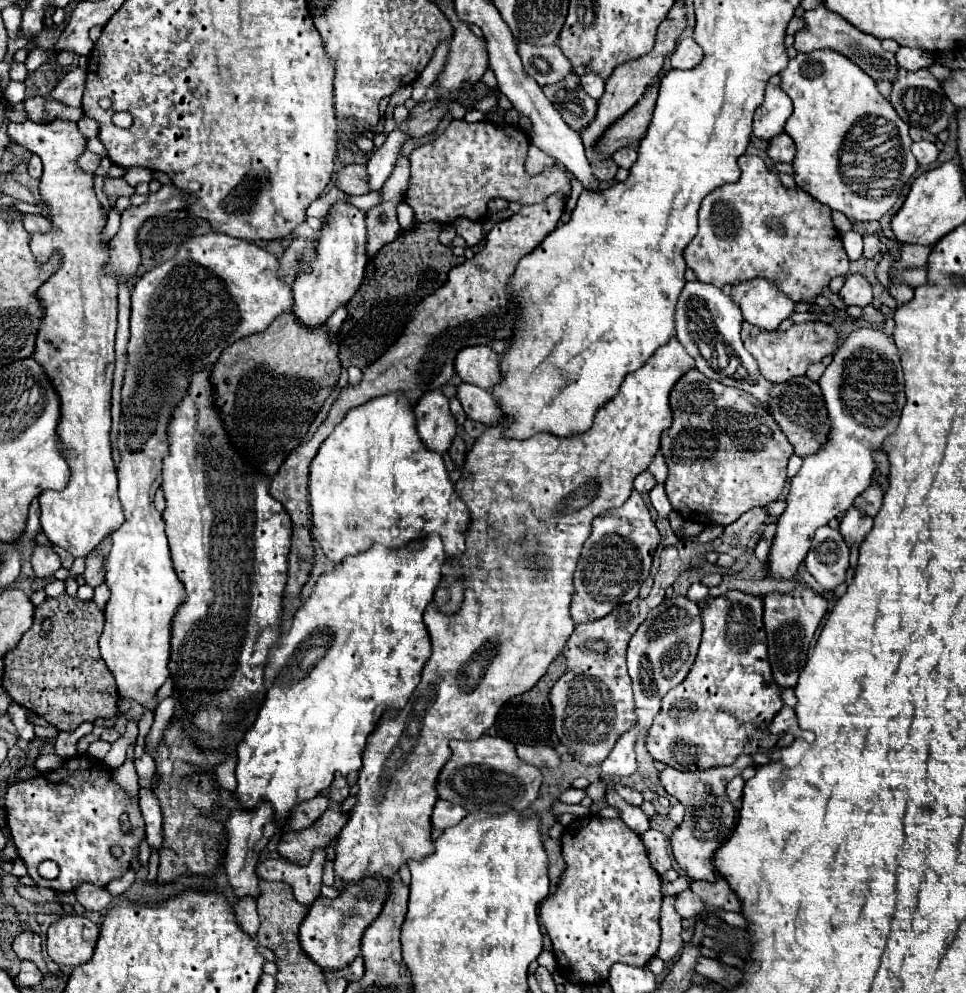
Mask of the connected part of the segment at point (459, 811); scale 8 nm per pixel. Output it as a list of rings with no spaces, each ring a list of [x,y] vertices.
[[[438,800],[434,806],[432,824],[434,824],[434,828],[450,828],[450,826],[458,824],[466,814],[468,812],[462,806],[456,806],[446,800]]]

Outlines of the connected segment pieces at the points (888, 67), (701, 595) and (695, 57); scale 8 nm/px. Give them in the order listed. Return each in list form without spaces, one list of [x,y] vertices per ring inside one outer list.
[[[818,6],[814,10],[808,10],[804,12],[804,22],[806,26],[802,30],[796,32],[796,42],[794,42],[794,48],[798,52],[812,52],[812,50],[822,50],[822,48],[830,48],[830,50],[836,50],[840,54],[844,54],[846,58],[850,58],[854,64],[858,64],[868,76],[872,76],[874,80],[894,80],[896,78],[896,72],[898,72],[898,64],[896,64],[896,58],[892,52],[886,52],[880,44],[878,38],[870,36],[870,34],[864,34],[864,32],[858,32],[856,26],[852,26],[848,20],[840,18],[838,14],[830,12],[826,6]]]
[[[696,582],[696,584],[692,584],[690,590],[688,590],[688,598],[692,598],[694,602],[702,602],[704,598],[708,598],[708,588],[706,588],[704,584]]]
[[[686,38],[686,40],[678,42],[676,50],[670,56],[670,64],[672,64],[672,68],[682,68],[682,70],[694,68],[700,64],[702,56],[704,56],[702,48],[692,38]]]

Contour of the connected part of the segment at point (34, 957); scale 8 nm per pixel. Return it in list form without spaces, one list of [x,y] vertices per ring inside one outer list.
[[[24,930],[20,936],[14,938],[12,948],[14,948],[14,952],[18,954],[20,960],[32,960],[42,972],[46,972],[46,964],[42,960],[42,946],[40,946],[38,934],[34,934],[32,930]]]

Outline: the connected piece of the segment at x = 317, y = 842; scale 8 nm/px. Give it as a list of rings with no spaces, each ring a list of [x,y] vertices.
[[[336,776],[330,786],[330,808],[318,818],[318,822],[304,830],[286,830],[278,844],[278,854],[284,860],[290,860],[298,866],[306,866],[312,858],[312,852],[326,848],[334,840],[342,826],[348,822],[348,814],[340,810],[340,804],[346,800],[350,786],[342,776]]]

